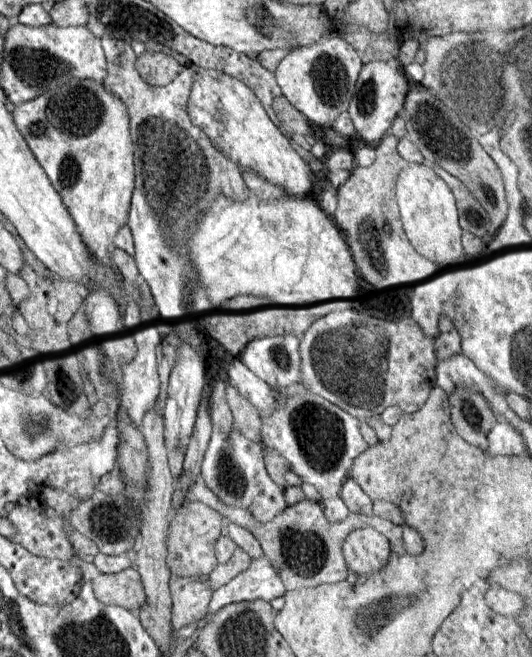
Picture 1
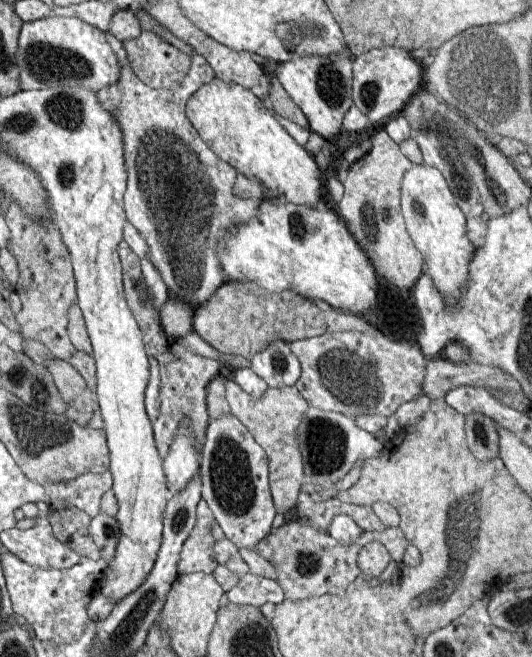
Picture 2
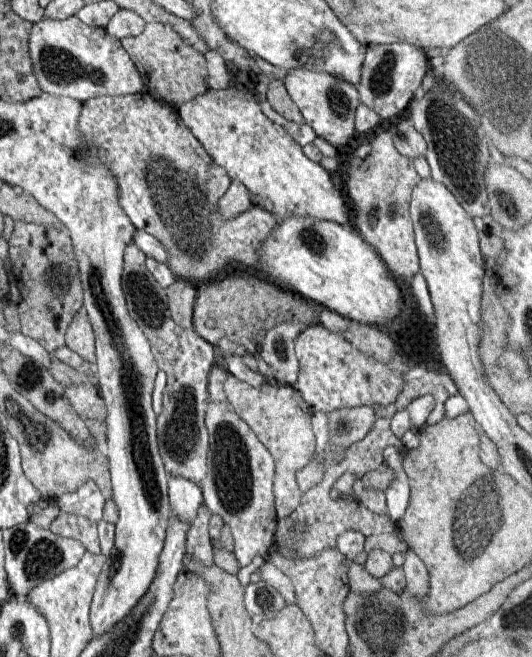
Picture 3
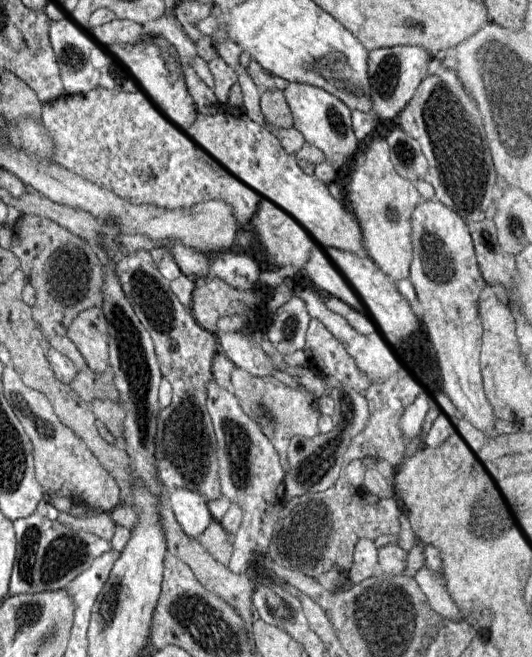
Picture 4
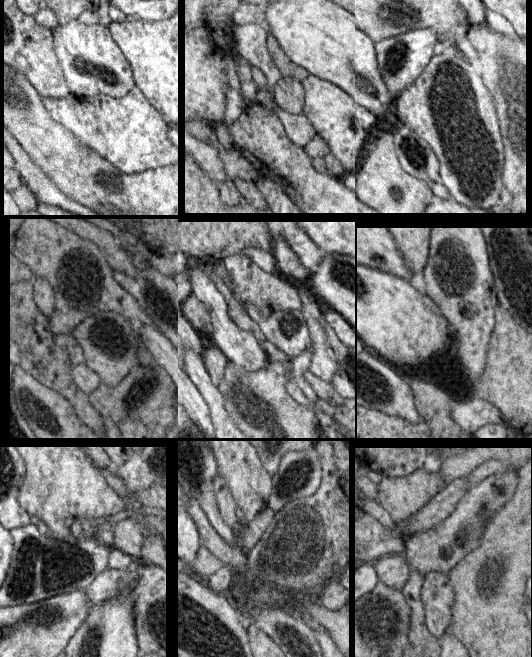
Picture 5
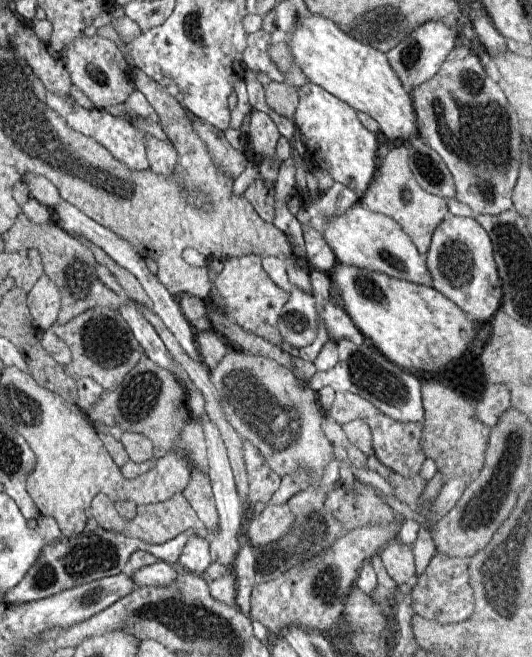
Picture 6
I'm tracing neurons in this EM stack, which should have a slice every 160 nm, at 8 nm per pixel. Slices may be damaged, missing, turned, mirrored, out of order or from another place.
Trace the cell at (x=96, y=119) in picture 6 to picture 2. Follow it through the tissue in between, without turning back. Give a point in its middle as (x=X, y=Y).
(x=180, y=194)

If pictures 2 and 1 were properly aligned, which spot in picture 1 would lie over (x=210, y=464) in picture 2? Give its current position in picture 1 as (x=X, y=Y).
(x=208, y=456)

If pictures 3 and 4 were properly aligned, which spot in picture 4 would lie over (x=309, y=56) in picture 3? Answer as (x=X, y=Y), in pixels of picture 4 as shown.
(x=303, y=61)

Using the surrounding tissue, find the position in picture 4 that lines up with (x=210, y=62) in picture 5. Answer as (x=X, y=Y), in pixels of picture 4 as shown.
(x=194, y=76)

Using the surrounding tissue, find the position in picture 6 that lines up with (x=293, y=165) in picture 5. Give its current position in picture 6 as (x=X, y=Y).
(x=286, y=171)

